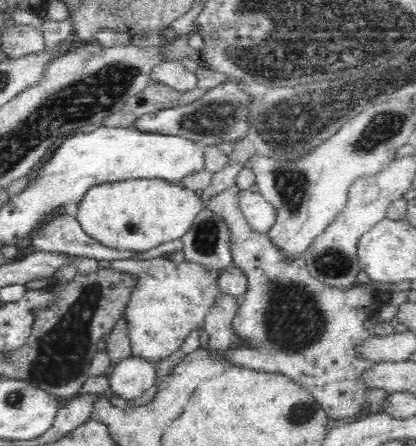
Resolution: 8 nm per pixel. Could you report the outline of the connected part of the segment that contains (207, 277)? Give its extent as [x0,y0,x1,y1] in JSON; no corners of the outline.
[110,257,229,364]

